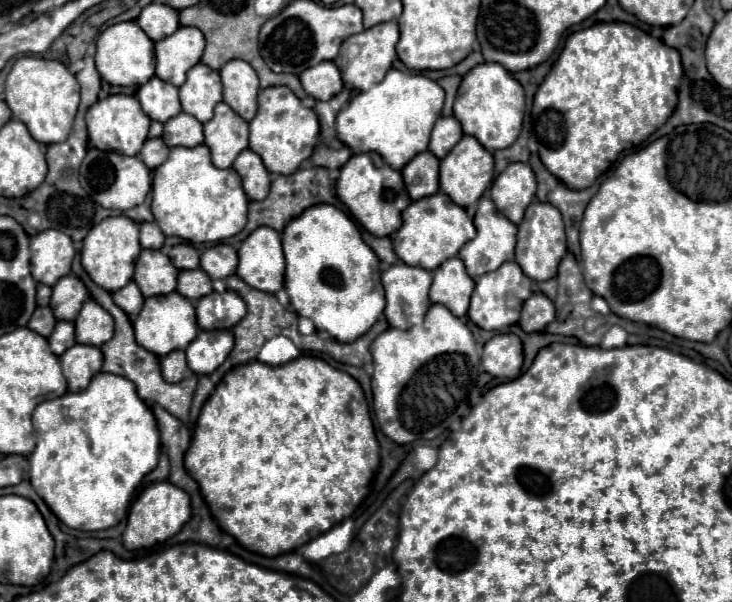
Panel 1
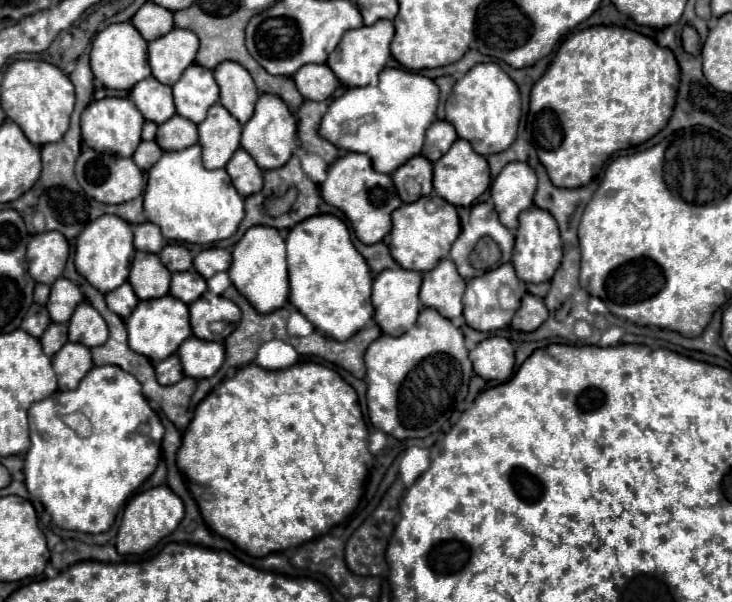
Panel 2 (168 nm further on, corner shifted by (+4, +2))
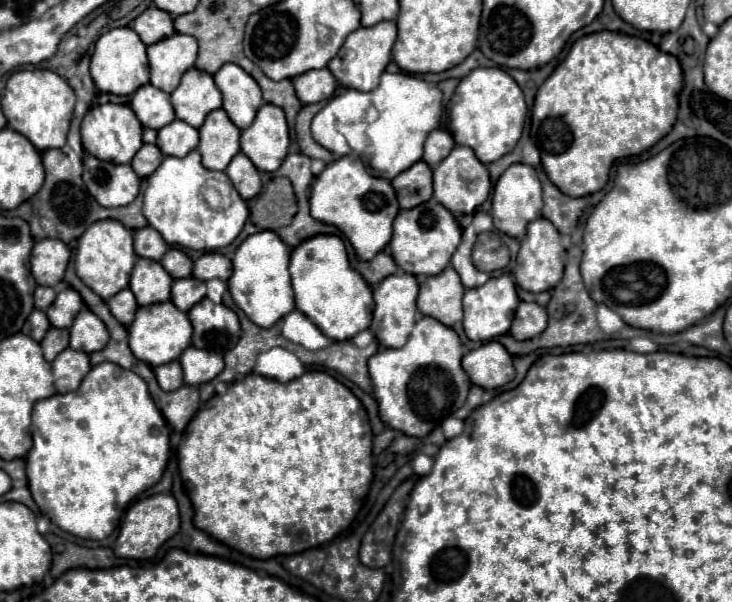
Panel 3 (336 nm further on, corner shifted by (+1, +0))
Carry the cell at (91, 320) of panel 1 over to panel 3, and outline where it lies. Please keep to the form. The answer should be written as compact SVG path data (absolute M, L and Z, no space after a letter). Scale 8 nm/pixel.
M84 306L70 328L70 348L92 354L94 350L102 350L106 342L108 342L106 324L90 308Z

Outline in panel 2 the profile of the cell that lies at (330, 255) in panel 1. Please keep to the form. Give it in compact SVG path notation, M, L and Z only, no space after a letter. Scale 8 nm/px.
M311 216L289 230L287 270L291 286L289 302L303 312L321 334L343 342L373 318L371 270L351 244L351 234L345 222L337 216Z

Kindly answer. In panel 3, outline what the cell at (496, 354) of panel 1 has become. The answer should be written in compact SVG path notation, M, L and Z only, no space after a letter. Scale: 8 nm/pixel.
M496 340L486 342L476 350L470 350L462 358L462 368L468 372L472 384L486 390L500 388L512 382L516 376L510 352Z

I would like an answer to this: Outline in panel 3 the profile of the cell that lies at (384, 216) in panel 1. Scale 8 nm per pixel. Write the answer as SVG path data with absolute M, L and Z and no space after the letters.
M346 154L330 162L312 182L310 214L322 222L338 226L352 242L360 260L370 260L384 250L392 238L392 222L398 212L400 206L392 184L384 178L372 176L358 154Z

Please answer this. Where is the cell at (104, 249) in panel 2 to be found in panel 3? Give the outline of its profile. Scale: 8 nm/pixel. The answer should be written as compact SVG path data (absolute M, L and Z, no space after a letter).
M100 220L100 222L94 222L94 226L90 226L86 234L82 234L82 238L78 240L74 268L76 268L78 278L86 286L90 286L90 290L94 290L100 298L108 300L118 290L128 288L130 270L136 258L138 256L134 252L132 232L118 220Z

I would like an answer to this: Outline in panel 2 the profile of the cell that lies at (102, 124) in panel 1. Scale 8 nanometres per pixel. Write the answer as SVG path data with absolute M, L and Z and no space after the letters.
M103 98L93 100L81 116L81 136L83 142L89 148L95 148L95 152L111 152L117 156L133 156L135 148L141 142L141 126L143 116L135 108L135 104L129 98Z

